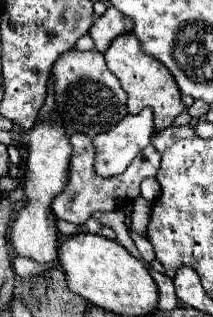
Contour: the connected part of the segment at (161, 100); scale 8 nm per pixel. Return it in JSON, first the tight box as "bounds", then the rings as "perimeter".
{"bounds":[104,34,186,132],"perimeter":[[[122,34],[104,54],[106,64],[110,72],[120,80],[122,90],[128,94],[128,114],[138,114],[142,108],[152,108],[154,112],[154,132],[160,132],[168,126],[172,126],[174,118],[186,110],[184,102],[180,100],[178,84],[174,84],[174,78],[162,64],[158,64],[152,56],[146,56],[138,48],[138,40],[134,40],[132,34]]]}

